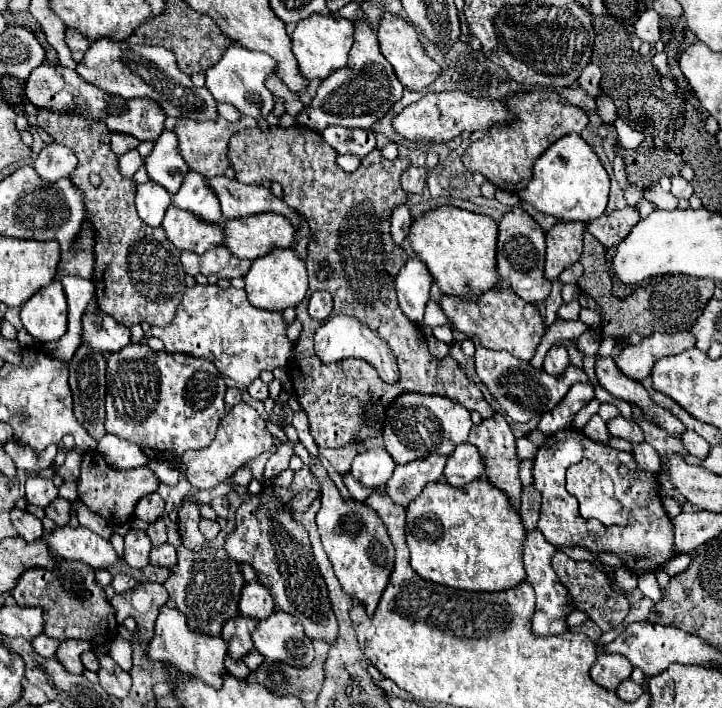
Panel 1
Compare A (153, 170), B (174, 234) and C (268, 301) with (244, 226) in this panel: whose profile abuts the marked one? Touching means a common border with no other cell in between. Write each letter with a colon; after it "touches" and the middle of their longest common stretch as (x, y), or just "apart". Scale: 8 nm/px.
A: apart
B: touches (223, 234)
C: touches (272, 249)

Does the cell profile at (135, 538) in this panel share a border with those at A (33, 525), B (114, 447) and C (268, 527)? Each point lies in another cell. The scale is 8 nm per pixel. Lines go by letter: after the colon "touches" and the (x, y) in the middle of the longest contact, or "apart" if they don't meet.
A: apart
B: apart
C: apart

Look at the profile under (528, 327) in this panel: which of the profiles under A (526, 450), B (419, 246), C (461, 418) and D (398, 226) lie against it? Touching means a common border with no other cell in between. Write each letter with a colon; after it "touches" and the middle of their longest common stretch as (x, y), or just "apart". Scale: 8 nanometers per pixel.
A: apart
B: touches (472, 298)
C: apart
D: apart

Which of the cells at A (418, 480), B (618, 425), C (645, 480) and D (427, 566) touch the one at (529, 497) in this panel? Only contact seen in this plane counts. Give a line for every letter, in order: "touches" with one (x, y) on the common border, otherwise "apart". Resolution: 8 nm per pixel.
A: apart
B: apart
C: touches (541, 503)
D: touches (521, 520)

